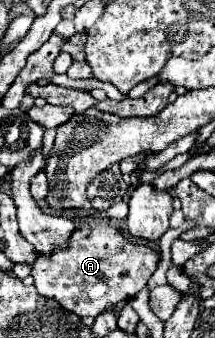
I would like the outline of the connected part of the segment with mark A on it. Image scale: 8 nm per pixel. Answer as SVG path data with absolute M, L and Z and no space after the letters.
M111 225L75 229L65 251L55 249L51 257L39 257L33 265L35 289L39 295L59 301L59 305L79 317L97 317L109 305L133 299L157 269L159 253L149 245L131 243Z

